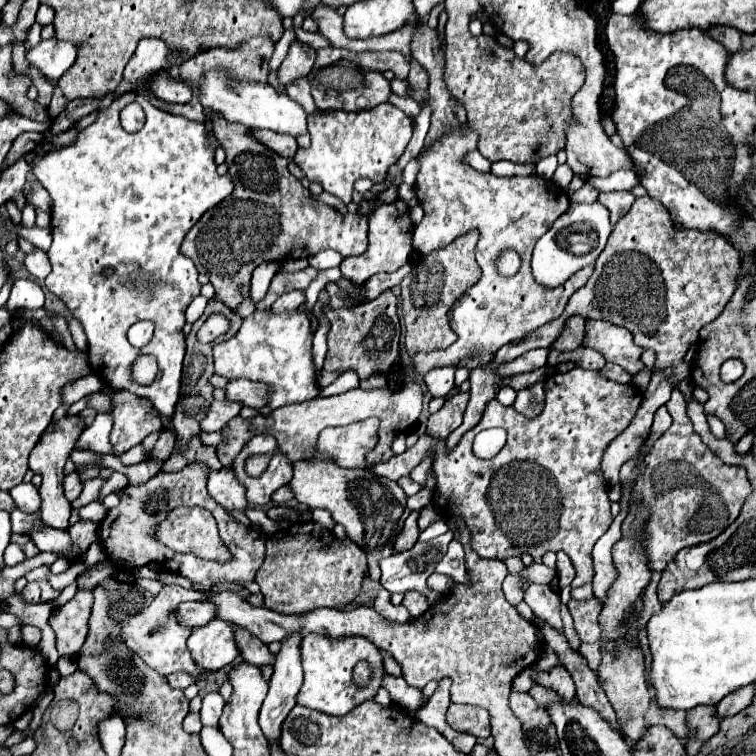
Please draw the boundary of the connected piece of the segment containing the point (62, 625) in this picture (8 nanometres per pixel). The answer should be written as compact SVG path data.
M76 592L76 596L54 610L50 628L56 632L56 648L60 656L76 656L88 634L88 616L92 608L92 592Z

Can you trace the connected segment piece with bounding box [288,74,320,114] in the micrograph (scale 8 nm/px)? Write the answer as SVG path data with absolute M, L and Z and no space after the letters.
M312 74L306 76L306 78L302 78L300 82L294 82L294 86L288 88L288 94L290 94L290 98L294 102L298 102L306 110L306 114L318 114L320 110L316 108L314 98L310 94L310 80L312 80Z

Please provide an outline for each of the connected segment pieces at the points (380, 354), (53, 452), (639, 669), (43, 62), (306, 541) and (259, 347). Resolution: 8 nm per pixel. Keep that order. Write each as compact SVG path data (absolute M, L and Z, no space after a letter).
M384 290L376 300L370 300L366 304L358 304L354 308L336 308L332 310L330 304L324 306L324 316L330 322L328 330L328 354L324 360L324 370L348 370L354 368L360 378L368 378L374 372L390 372L394 364L398 364L398 342L400 342L400 322L398 322L398 302L392 290Z
M78 416L72 418L62 418L56 426L48 428L42 436L40 442L36 444L36 448L30 454L30 470L34 470L36 474L42 476L42 486L40 486L40 496L42 496L42 508L40 508L40 516L42 520L58 530L66 530L68 528L68 518L70 518L70 502L64 498L62 492L62 480L64 480L64 464L74 448L76 438L80 436L80 432L84 430L84 424Z
M624 642L622 650L618 648L618 658L612 658L606 652L602 652L602 664L600 664L598 680L600 680L600 686L604 688L610 704L616 710L616 718L620 722L622 734L626 738L630 738L632 742L642 740L650 728L650 724L646 722L646 712L650 710L650 692L646 688L642 652L628 642Z
M40 40L38 46L26 52L26 60L30 66L36 66L40 74L44 74L50 82L58 82L58 78L72 66L76 60L76 46L60 40Z
M294 522L288 528L266 538L266 560L256 574L260 592L264 594L264 606L280 614L308 614L316 608L342 610L360 594L360 584L366 572L364 552L352 540L338 540L330 530L320 524Z
M256 312L254 316L244 318L242 328L234 338L220 342L214 348L214 368L216 374L226 378L248 378L248 380L260 380L270 384L272 396L268 406L282 408L318 396L318 382L312 366L310 348L312 348L312 330L310 330L308 314Z

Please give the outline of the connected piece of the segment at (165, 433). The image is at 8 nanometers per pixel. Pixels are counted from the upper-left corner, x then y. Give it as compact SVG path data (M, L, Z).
M164 428L158 442L156 442L156 446L154 446L154 456L158 460L166 460L170 456L172 448L174 448L174 432L170 428Z

